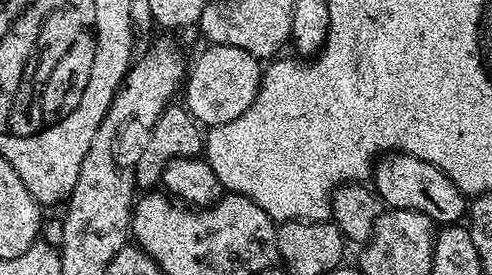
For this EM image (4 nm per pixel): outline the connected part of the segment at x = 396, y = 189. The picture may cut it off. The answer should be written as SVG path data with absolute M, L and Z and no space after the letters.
M405 152L382 155L371 173L371 184L390 209L406 208L427 214L427 218L441 226L458 223L462 219L460 216L464 217L467 212L465 193L457 189L446 172Z

